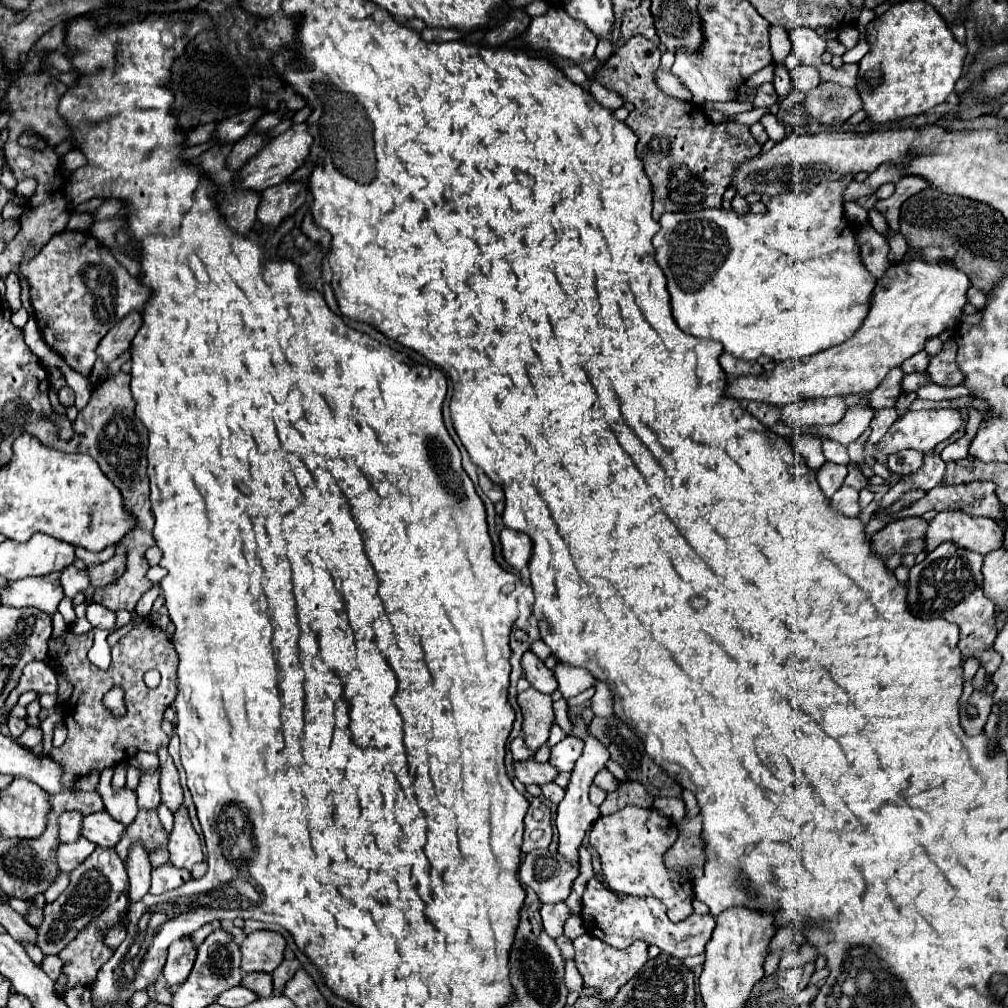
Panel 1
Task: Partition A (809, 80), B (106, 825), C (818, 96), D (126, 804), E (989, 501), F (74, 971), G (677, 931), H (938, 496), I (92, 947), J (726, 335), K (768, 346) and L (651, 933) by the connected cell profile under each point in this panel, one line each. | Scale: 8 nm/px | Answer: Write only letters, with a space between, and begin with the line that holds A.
A
B
C
D
E H
F I
G L
J K

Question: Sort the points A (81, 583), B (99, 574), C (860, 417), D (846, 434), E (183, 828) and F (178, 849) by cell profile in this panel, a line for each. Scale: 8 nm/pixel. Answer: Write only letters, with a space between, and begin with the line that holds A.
A
B
C D
E F

